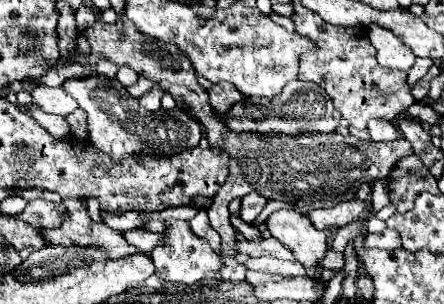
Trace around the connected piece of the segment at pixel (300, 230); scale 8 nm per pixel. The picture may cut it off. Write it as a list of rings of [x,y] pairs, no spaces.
[[[277,210],[267,220],[267,230],[273,238],[277,238],[285,248],[289,248],[295,260],[301,266],[307,266],[307,276],[321,286],[327,286],[319,278],[319,270],[323,270],[321,260],[325,258],[329,244],[325,232],[317,230],[309,218],[301,216],[295,210]]]

